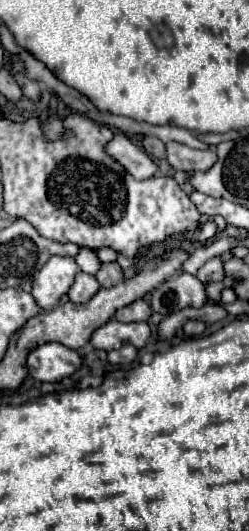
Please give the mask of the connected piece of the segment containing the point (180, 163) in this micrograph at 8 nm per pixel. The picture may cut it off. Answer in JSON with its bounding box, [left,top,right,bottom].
[167,143,217,171]

